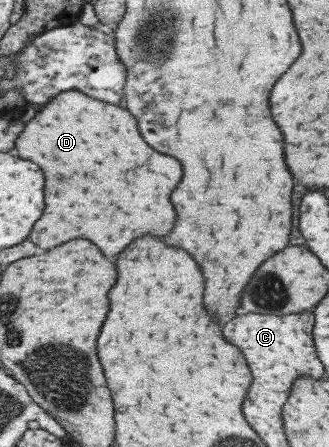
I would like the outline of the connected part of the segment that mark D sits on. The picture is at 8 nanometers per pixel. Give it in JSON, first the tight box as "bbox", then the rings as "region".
{"bbox":[16,91,184,256],"region":[[[66,91],[62,94],[55,96],[49,103],[43,106],[44,110],[36,113],[36,118],[26,126],[24,134],[20,136],[16,148],[20,152],[20,156],[24,160],[32,160],[36,164],[40,164],[40,168],[46,172],[46,216],[42,216],[42,220],[34,226],[34,232],[30,236],[30,240],[46,250],[50,248],[56,248],[68,240],[74,240],[74,238],[88,238],[88,240],[94,240],[94,244],[98,244],[102,248],[102,252],[106,252],[106,256],[118,256],[128,244],[132,244],[136,238],[144,236],[144,234],[154,234],[154,236],[166,236],[172,232],[174,228],[174,222],[176,222],[176,210],[174,210],[174,204],[170,202],[170,196],[172,192],[176,190],[176,186],[180,184],[182,176],[184,176],[184,170],[182,170],[182,164],[180,160],[176,158],[170,158],[166,154],[160,154],[156,152],[152,146],[146,144],[146,140],[142,138],[140,130],[138,130],[138,120],[136,116],[132,116],[126,108],[120,108],[116,104],[111,102],[102,102],[102,100],[96,100],[92,96],[88,96],[85,92],[80,91]]]}

